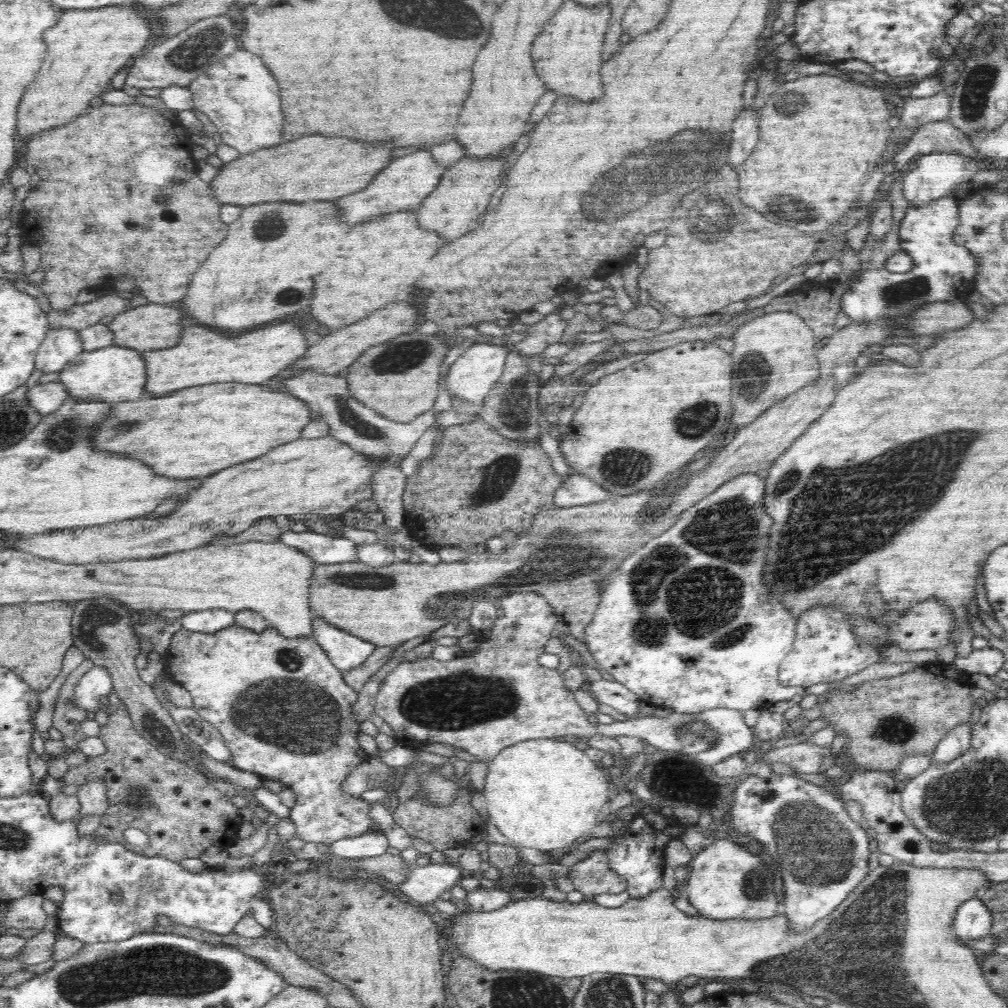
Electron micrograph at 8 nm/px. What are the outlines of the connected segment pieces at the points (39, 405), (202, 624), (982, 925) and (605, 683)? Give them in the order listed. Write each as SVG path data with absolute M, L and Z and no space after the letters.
M56 380L45 384L37 382L28 390L27 399L29 406L44 416L58 410L68 398L66 386Z
M220 608L187 612L180 618L180 626L189 631L213 633L235 626L234 613Z
M978 895L972 896L970 900L966 900L956 908L953 924L955 936L966 944L970 940L980 940L990 936L993 913L982 904Z
M601 679L587 683L587 690L600 703L612 706L614 712L634 716L640 710L640 697L618 681Z

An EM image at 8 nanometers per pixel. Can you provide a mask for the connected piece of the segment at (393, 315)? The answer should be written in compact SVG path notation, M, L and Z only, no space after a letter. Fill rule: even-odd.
M396 302L396 304L390 304L388 308L384 310L376 310L372 312L372 316L356 322L356 324L350 324L346 328L340 328L336 330L334 334L321 338L316 345L311 345L306 349L303 357L292 363L288 370L282 372L279 376L272 378L271 384L273 388L279 389L281 380L286 377L296 376L304 370L313 370L320 374L336 374L344 368L348 368L363 352L366 352L371 346L386 343L386 340L392 340L396 338L398 334L408 334L414 330L414 324L418 320L418 310L410 304L402 304L402 302Z

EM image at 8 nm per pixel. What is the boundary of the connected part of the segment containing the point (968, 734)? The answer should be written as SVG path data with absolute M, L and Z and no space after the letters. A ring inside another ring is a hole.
M970 721L957 724L948 734L940 740L934 752L932 752L931 764L948 764L950 760L960 758L964 752L968 752L971 746L973 727Z

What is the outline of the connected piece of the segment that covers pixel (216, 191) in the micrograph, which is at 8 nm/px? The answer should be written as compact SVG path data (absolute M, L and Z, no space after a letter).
M302 136L298 140L286 144L274 145L268 148L240 155L236 160L224 163L220 172L210 182L211 194L216 202L222 204L235 204L247 207L252 204L266 202L314 202L320 200L334 200L352 192L366 188L382 168L388 166L392 146L366 146L350 138L324 138L324 136Z

